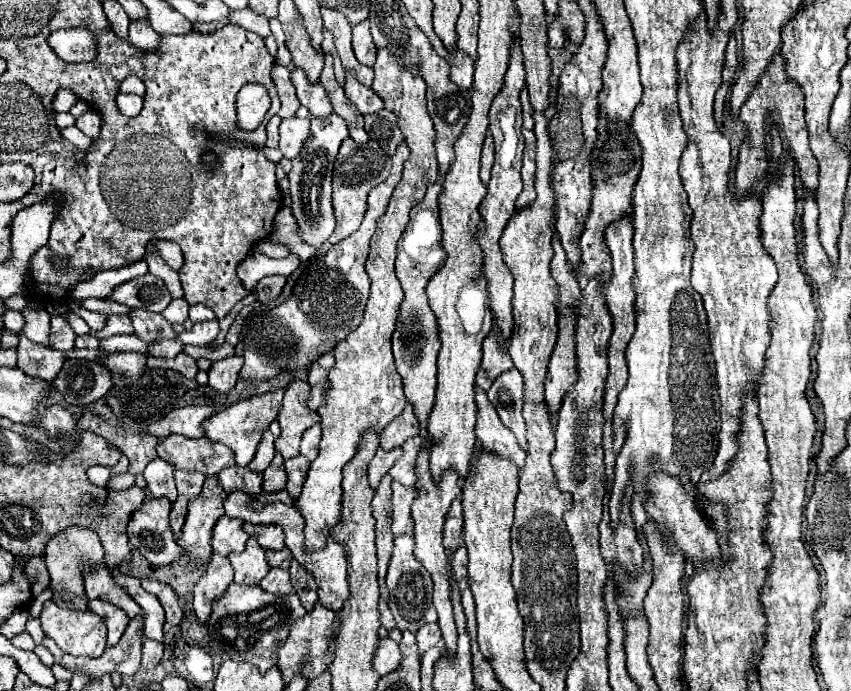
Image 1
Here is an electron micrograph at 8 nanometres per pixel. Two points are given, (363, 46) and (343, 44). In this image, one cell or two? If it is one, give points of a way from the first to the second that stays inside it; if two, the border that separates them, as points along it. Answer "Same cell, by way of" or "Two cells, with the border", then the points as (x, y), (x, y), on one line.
Two cells, with the border (352, 27), (352, 46), (354, 49), (354, 54), (358, 59), (358, 62), (360, 62), (360, 64), (365, 64), (369, 67), (373, 67)

